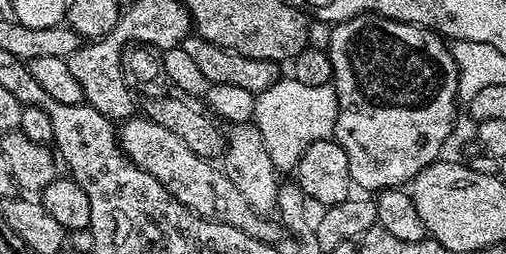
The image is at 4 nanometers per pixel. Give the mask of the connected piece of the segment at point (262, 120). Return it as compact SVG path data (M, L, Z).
M286 76L254 99L252 122L278 172L293 171L312 143L333 139L337 119L338 97L334 95L333 85L309 86Z

